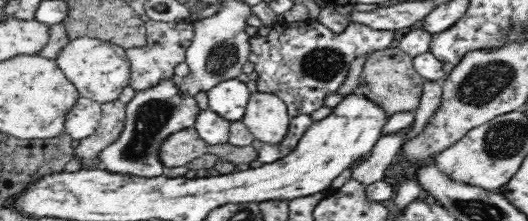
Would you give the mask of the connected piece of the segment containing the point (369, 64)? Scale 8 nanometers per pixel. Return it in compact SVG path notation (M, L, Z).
M399 45L368 52L358 80L355 92L377 101L389 116L399 111L416 110L424 85L424 78L415 70L411 56L401 50Z

